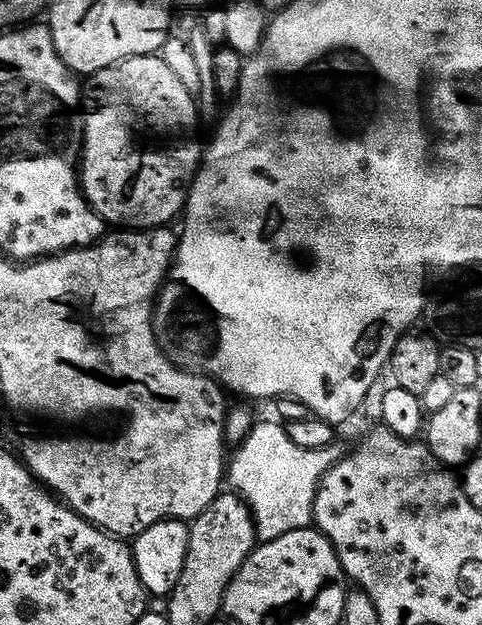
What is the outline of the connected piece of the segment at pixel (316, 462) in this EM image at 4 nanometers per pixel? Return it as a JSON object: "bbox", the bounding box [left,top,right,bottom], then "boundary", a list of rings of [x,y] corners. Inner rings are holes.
{"bbox":[228,421,342,541],"boundary":[[[257,421],[229,455],[228,482],[251,508],[259,541],[268,541],[283,532],[311,523],[313,498],[322,475],[342,456],[339,445],[322,449],[301,448],[290,440],[287,429],[272,421]]]}

